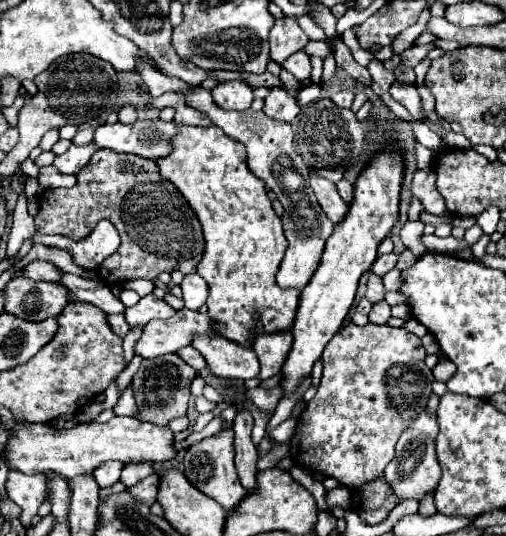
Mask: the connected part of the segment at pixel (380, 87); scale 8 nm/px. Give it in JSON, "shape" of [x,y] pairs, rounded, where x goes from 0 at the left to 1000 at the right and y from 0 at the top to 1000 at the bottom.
{"shape":[[[731,110],[731,118],[723,121],[723,129],[731,132],[735,140],[735,168],[745,179],[753,179],[767,170],[767,162],[783,151],[779,136],[767,136],[777,132],[765,132],[755,125],[755,114],[747,110]]]}

